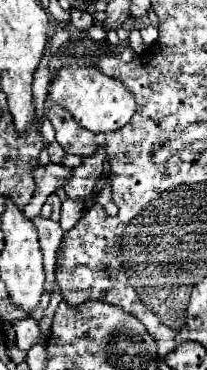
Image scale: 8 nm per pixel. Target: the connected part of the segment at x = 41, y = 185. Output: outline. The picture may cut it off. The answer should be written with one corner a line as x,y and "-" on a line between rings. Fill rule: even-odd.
48,164
48,166
36,168
34,178
36,178
38,190
36,190
32,202
22,208
22,212
24,212
24,216
28,220
32,220
32,218
36,218
40,214
40,208
46,202
46,198
50,194
54,194
56,188
66,184
66,180
72,176
72,170
74,168
68,168
68,166
62,166
62,164

